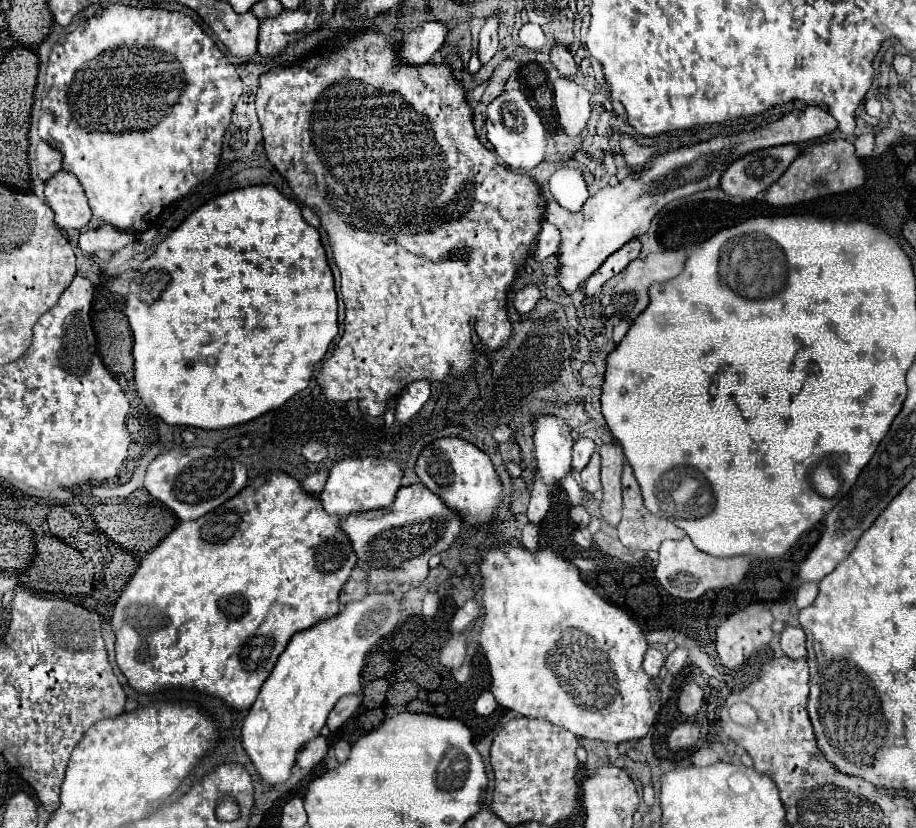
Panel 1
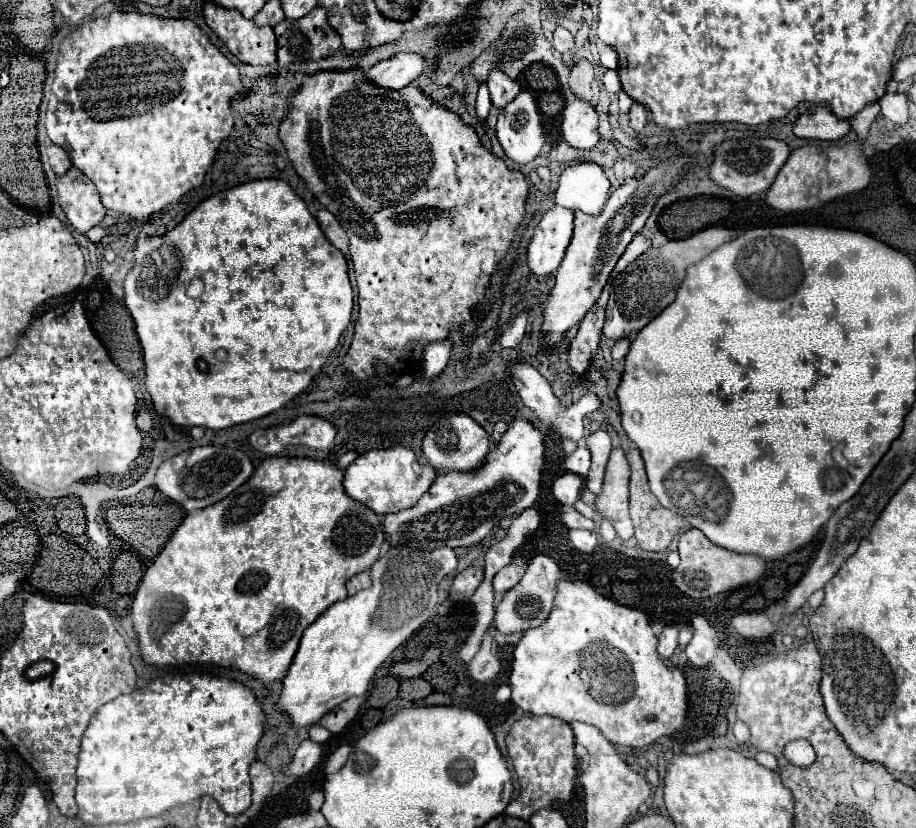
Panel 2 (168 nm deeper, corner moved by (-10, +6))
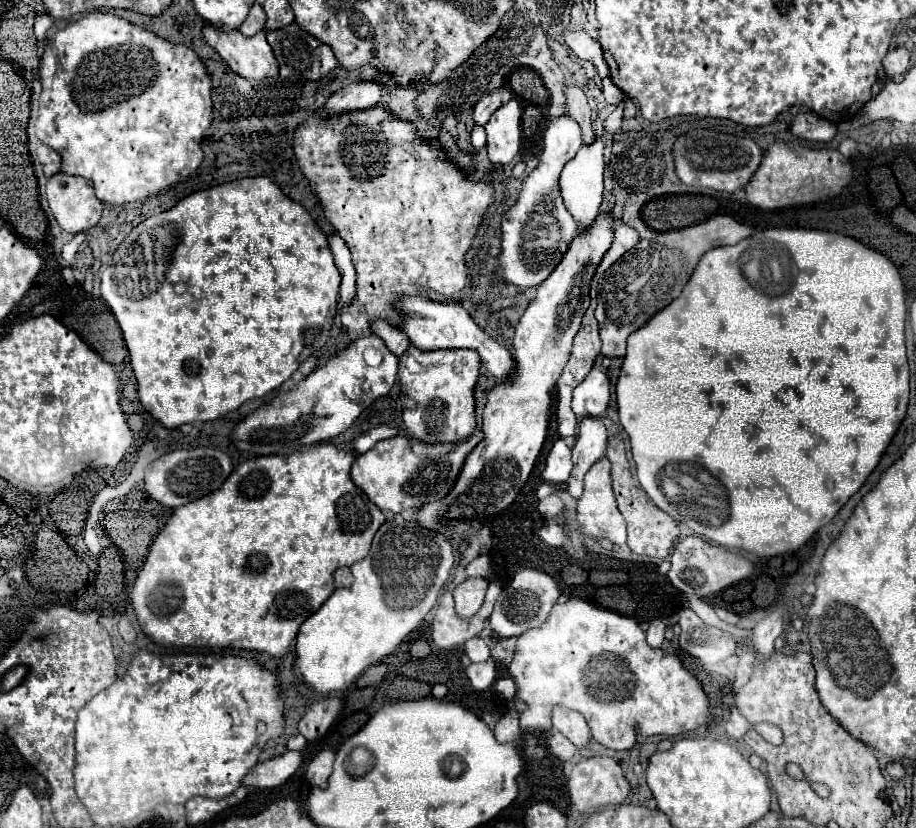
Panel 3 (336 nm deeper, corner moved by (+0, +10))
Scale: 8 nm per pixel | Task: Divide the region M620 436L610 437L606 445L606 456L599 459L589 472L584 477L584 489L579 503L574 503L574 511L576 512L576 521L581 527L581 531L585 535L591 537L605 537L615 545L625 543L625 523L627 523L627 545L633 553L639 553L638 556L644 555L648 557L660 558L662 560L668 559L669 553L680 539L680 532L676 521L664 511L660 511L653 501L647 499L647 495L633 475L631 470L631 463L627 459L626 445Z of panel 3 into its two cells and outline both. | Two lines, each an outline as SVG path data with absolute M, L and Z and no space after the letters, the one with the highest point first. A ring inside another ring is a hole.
M620 436L610 437L606 445L606 458L611 462L612 486L615 494L616 503L625 523L627 523L627 545L633 553L638 556L668 559L669 553L680 539L680 532L676 521L664 511L660 511L653 501L647 499L647 495L633 475L631 463L627 459L626 445Z
M603 456L584 477L584 489L579 503L574 503L576 521L585 535L605 537L615 545L625 543L625 521L616 503L611 478L611 462Z

